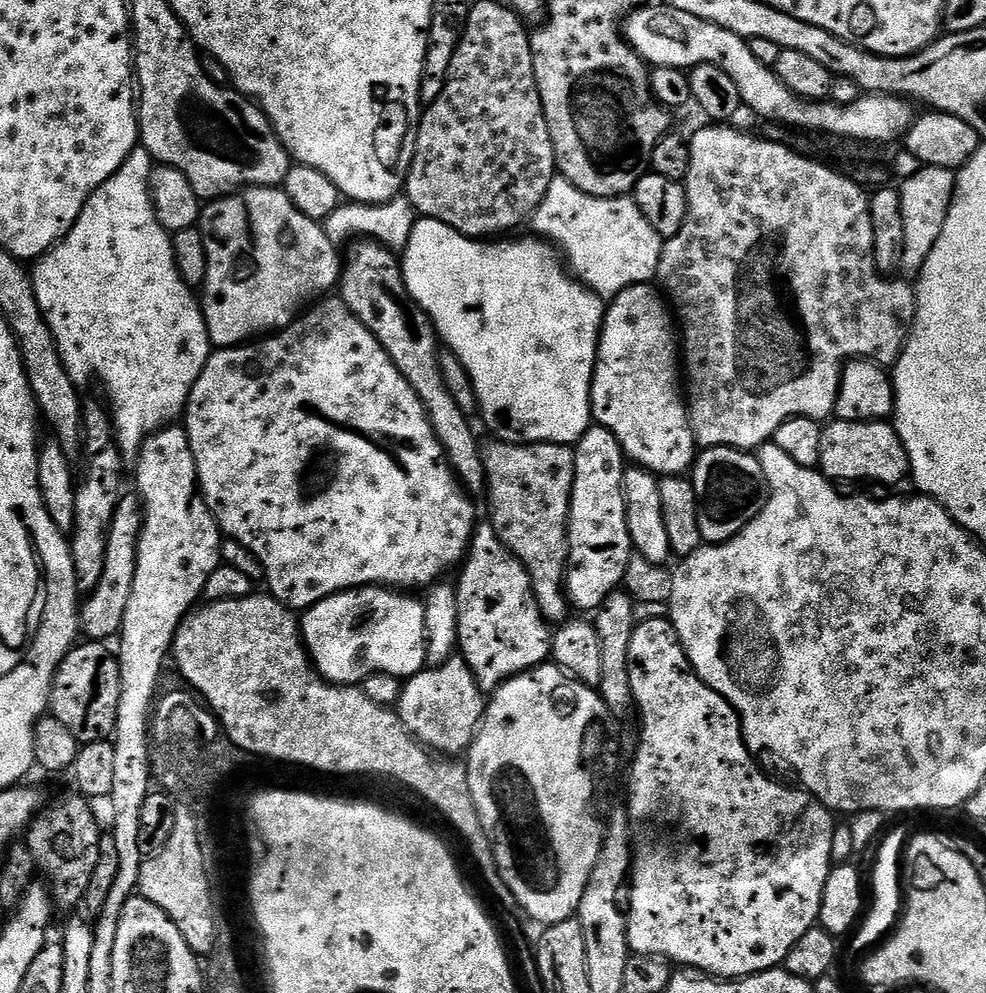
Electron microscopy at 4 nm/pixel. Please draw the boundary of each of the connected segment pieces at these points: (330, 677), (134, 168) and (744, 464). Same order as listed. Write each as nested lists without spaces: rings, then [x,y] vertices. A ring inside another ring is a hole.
[[[365,586],[347,594],[328,596],[313,608],[307,609],[308,621],[303,621],[302,631],[309,655],[321,676],[329,684],[360,686],[367,677],[379,672],[401,678],[418,675],[428,663],[428,639],[423,603],[412,596],[415,595],[397,594],[387,586]]]
[[[142,146],[135,148],[126,158],[126,162],[122,162],[122,166],[118,166],[118,170],[113,176],[105,184],[98,186],[98,190],[94,190],[94,194],[90,194],[82,214],[78,214],[78,222],[74,222],[67,238],[61,240],[56,247],[51,248],[46,255],[35,261],[34,267],[31,269],[38,306],[54,334],[56,345],[62,354],[62,362],[66,366],[70,378],[78,386],[85,386],[84,384],[90,383],[95,376],[104,383],[104,388],[108,391],[109,398],[112,399],[110,415],[116,429],[120,451],[128,458],[131,456],[132,458],[139,457],[141,446],[152,433],[159,432],[161,428],[175,425],[183,417],[184,410],[188,407],[188,395],[192,392],[194,382],[198,382],[209,356],[214,351],[212,340],[206,336],[204,331],[203,307],[198,306],[197,297],[196,300],[192,297],[195,295],[190,291],[186,281],[178,274],[178,266],[174,262],[172,236],[162,226],[162,222],[158,222],[156,212],[152,208],[152,195],[148,189],[148,183],[152,177],[153,167],[154,161],[150,153]]]
[[[705,448],[696,457],[690,472],[698,494],[699,526],[704,544],[724,544],[733,540],[762,510],[768,501],[766,474],[751,451],[739,448]]]

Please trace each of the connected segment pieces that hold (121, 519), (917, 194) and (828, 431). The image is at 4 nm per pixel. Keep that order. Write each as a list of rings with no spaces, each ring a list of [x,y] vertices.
[[[121,495],[120,505],[110,526],[110,534],[106,542],[106,570],[102,570],[102,582],[85,600],[78,612],[78,624],[89,641],[108,642],[119,633],[126,604],[130,602],[130,594],[134,590],[134,578],[136,577],[136,555],[140,545],[140,532],[144,529],[144,509],[139,495]]]
[[[920,166],[915,170],[917,172],[906,177],[904,185],[899,185],[898,188],[904,229],[900,272],[908,278],[919,276],[926,258],[930,258],[930,250],[934,250],[934,242],[938,242],[942,226],[946,226],[946,214],[950,210],[956,189],[956,172],[953,169]]]
[[[833,419],[823,425],[822,458],[819,471],[829,480],[877,480],[880,484],[896,484],[909,475],[908,455],[900,436],[891,423],[871,420],[850,422]]]

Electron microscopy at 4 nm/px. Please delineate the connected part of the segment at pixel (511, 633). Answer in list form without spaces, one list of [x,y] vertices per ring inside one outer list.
[[[484,522],[477,527],[476,534],[472,537],[472,545],[468,548],[468,555],[459,572],[460,580],[455,581],[460,639],[458,652],[476,675],[476,683],[481,689],[495,690],[504,681],[545,663],[552,650],[553,633],[550,631],[550,625],[540,612],[530,574],[525,570],[522,561],[496,536],[491,523]]]

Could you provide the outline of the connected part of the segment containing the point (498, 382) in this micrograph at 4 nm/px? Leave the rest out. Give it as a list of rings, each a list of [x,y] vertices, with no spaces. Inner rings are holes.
[[[423,218],[417,219],[412,237],[408,239],[408,245],[402,249],[402,267],[404,269],[404,281],[406,282],[406,290],[412,292],[414,302],[418,302],[418,306],[429,318],[432,323],[436,325],[436,335],[440,337],[441,341],[458,357],[466,366],[470,382],[476,391],[476,397],[480,403],[479,415],[484,416],[484,424],[493,433],[491,434],[497,440],[505,440],[511,444],[566,444],[575,446],[585,434],[588,433],[589,428],[593,427],[594,421],[592,418],[592,376],[596,372],[596,351],[600,345],[600,332],[604,329],[604,313],[606,311],[605,301],[597,292],[593,292],[585,284],[580,283],[575,276],[571,275],[569,269],[566,267],[565,261],[562,259],[561,253],[549,241],[543,238],[531,238],[532,240],[508,240],[512,238],[500,238],[495,242],[485,242],[480,238],[473,238],[470,236],[462,236],[458,230],[453,228],[446,228],[442,222],[437,220],[426,220]]]

